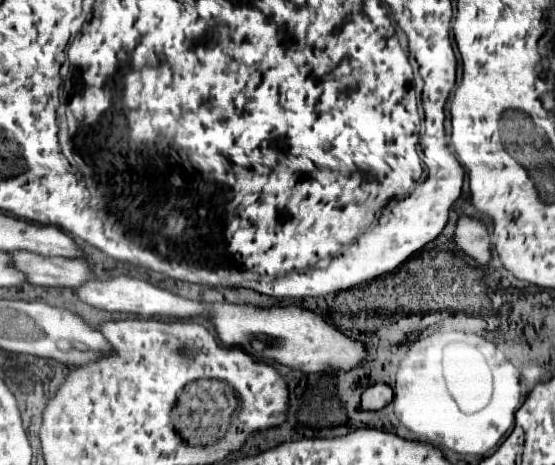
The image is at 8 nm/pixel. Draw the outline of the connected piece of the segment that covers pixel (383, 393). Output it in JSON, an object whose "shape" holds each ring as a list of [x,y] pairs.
{"shape":[[[374,384],[368,386],[362,394],[362,408],[364,410],[382,410],[392,402],[394,394],[388,384]]]}

